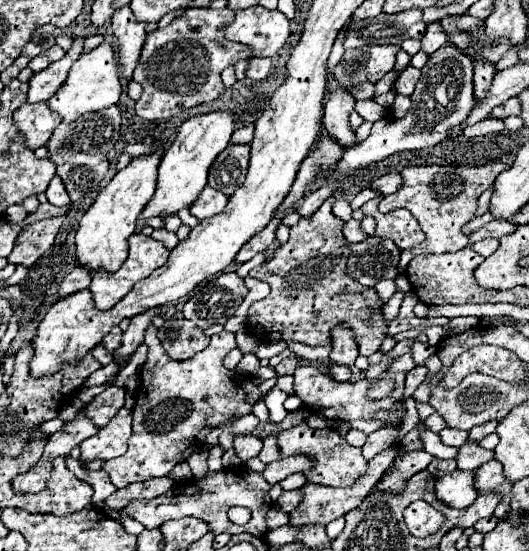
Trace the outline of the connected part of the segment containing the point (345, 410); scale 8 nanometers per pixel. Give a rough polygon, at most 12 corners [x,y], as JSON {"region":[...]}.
{"region":[[313,366],[295,370],[295,394],[329,420],[368,420],[403,394],[405,372],[395,390],[367,398],[369,380],[333,382]]}

